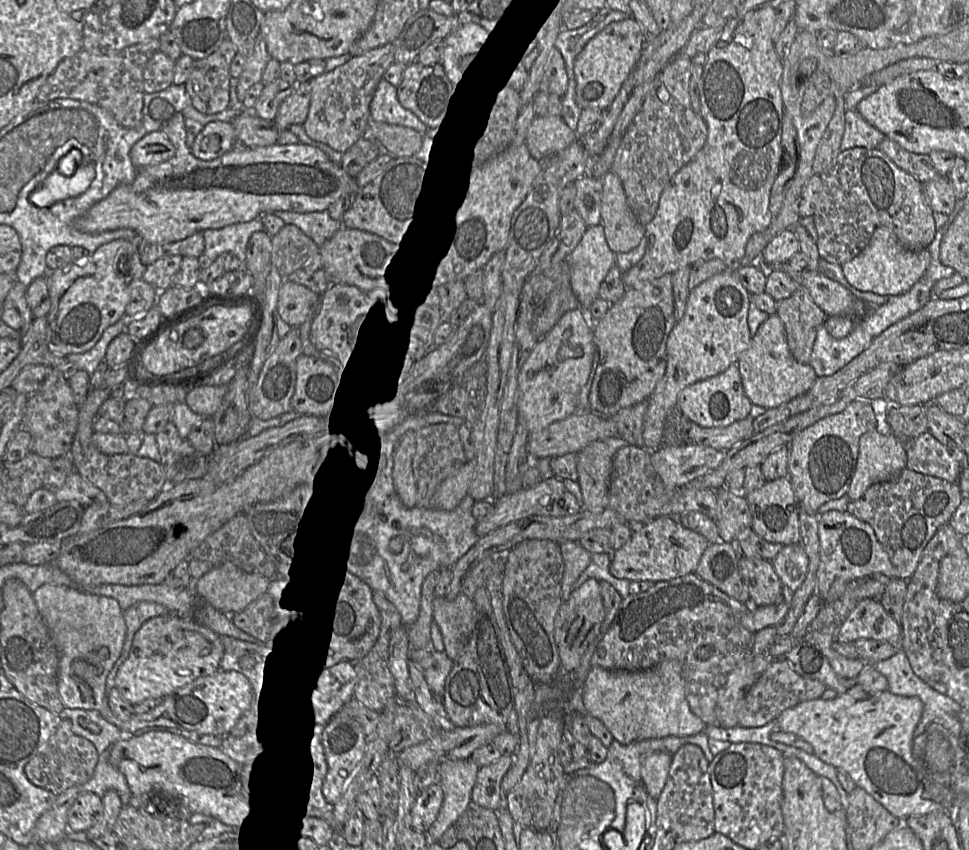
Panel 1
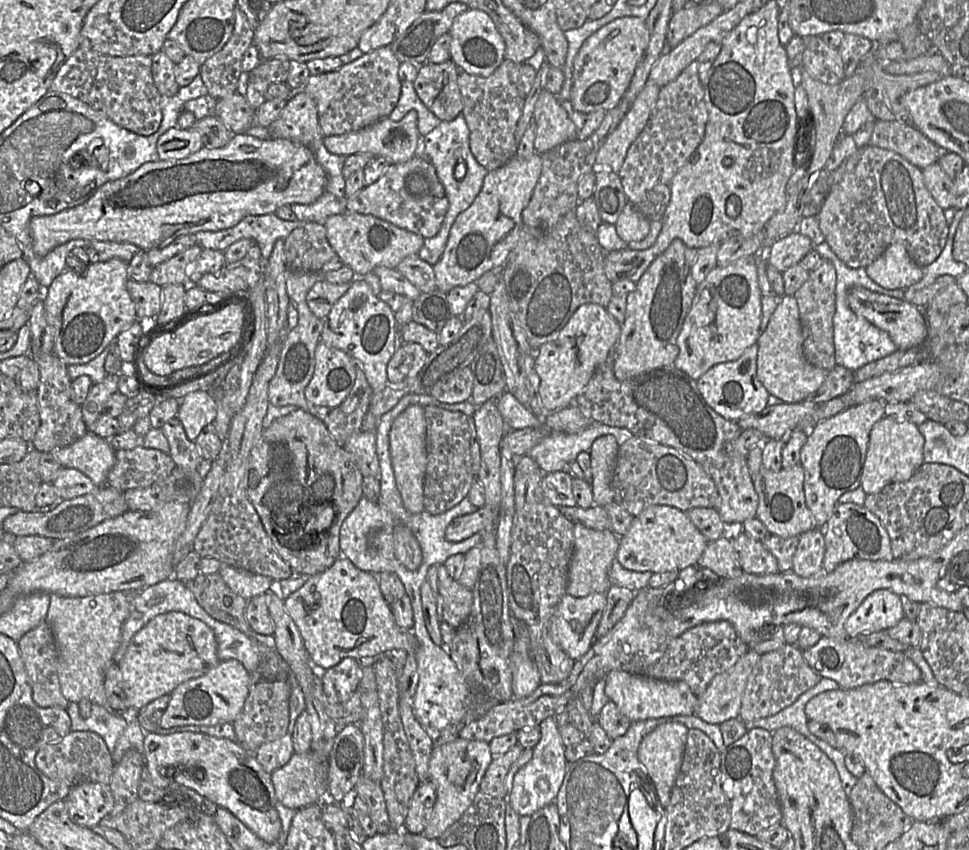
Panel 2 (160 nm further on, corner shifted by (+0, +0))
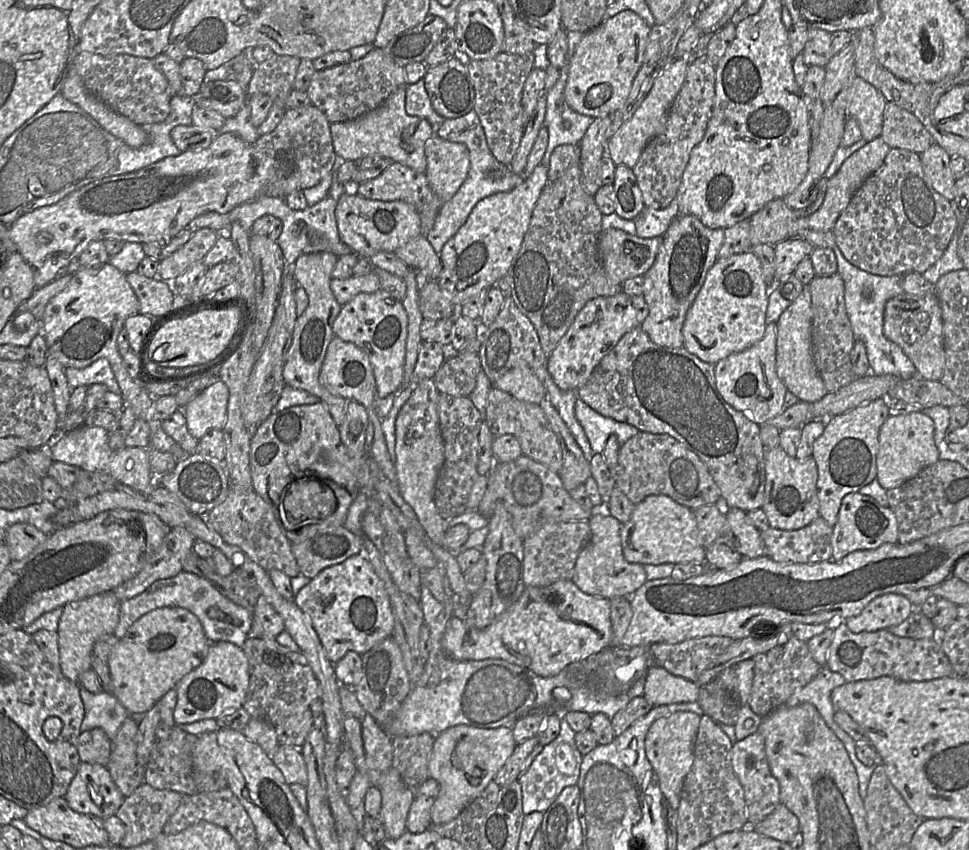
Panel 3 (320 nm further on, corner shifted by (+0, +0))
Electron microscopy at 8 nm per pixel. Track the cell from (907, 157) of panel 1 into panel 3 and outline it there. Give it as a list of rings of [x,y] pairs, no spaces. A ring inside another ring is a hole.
[[[886,102],[880,137],[891,149],[906,149],[918,154],[922,154],[933,143],[930,133],[915,115],[891,102]]]

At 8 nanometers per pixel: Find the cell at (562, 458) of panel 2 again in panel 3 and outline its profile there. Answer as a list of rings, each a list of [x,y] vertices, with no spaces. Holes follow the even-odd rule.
[[[577,398],[575,416],[581,424],[594,454],[602,453],[607,439],[615,435],[620,447],[640,431],[627,423],[602,416]]]

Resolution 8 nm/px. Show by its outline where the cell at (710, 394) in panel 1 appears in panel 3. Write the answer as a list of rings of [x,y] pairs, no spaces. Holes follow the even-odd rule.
[[[776,323],[766,326],[763,338],[755,345],[715,364],[715,383],[726,403],[759,425],[782,413],[788,390],[776,373]]]

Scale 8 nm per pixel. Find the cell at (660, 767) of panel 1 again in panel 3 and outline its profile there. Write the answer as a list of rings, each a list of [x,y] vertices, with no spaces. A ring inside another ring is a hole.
[[[679,711],[656,720],[649,728],[645,738],[645,753],[656,773],[661,792],[668,804],[677,810],[685,777],[694,761],[694,745],[701,715]]]

